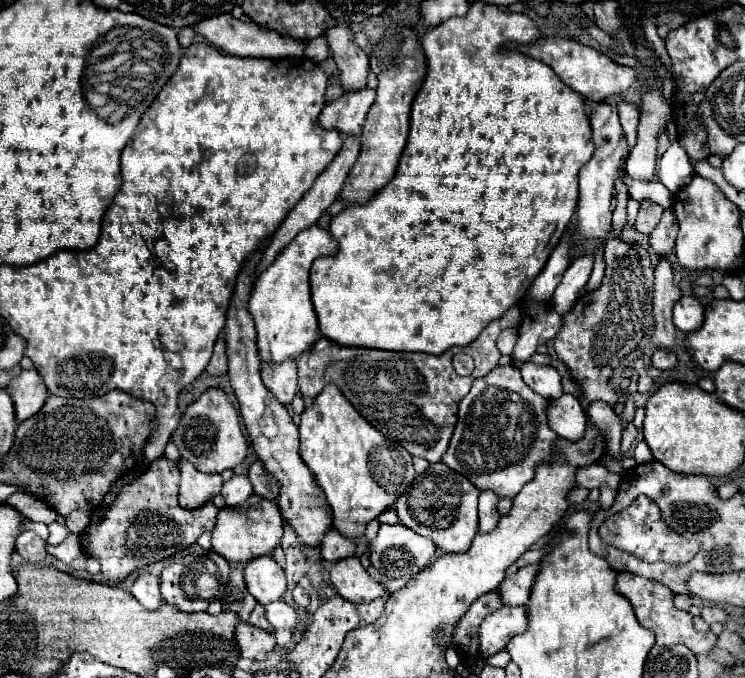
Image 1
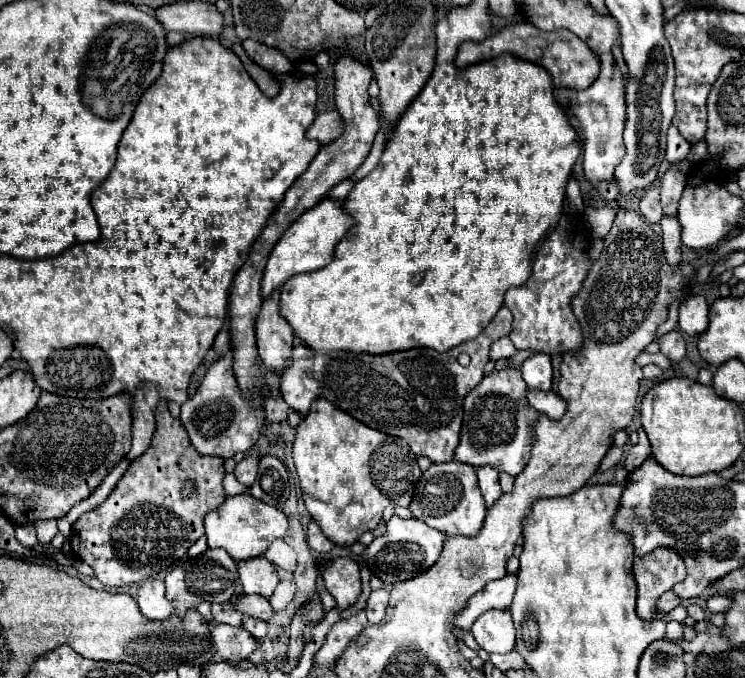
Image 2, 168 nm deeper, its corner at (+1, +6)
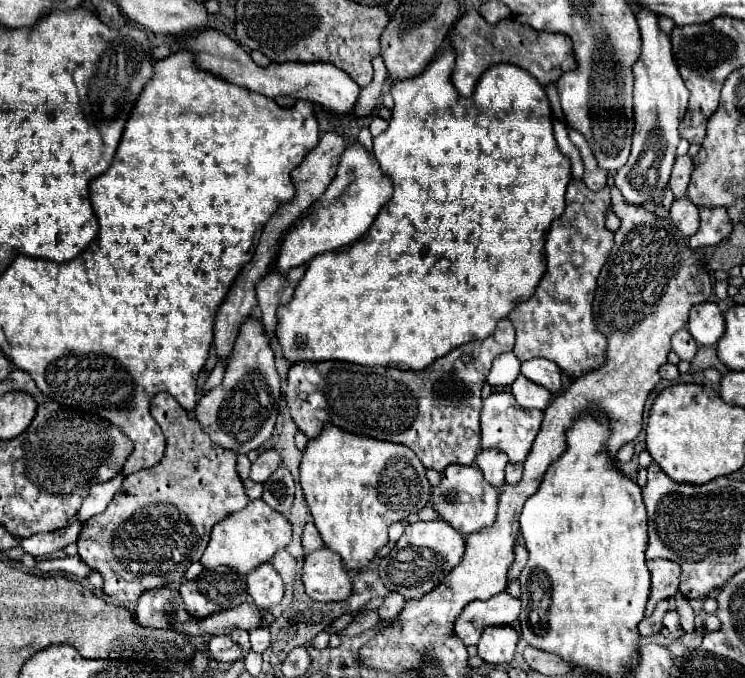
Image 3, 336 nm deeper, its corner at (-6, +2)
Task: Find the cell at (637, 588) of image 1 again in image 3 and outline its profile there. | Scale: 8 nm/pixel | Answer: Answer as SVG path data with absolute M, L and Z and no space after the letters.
M667 559L647 561L647 567L651 571L651 595L647 601L645 615L649 617L661 599L669 599L677 593L681 569L679 569L679 565L675 565L673 561L667 561Z

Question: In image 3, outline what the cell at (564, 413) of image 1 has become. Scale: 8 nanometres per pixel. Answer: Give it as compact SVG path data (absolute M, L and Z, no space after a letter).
M519 375L513 385L511 385L511 393L515 395L517 403L525 409L545 409L551 401L551 393L547 389L541 389L537 383L529 381L527 377Z

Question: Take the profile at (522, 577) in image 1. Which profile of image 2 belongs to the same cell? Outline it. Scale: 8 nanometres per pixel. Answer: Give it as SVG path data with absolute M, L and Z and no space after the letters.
M506 575L502 579L490 581L486 589L482 589L478 595L474 595L464 611L456 617L454 625L460 629L470 629L472 623L488 609L508 609L512 599L514 599L514 589L516 589L516 575Z

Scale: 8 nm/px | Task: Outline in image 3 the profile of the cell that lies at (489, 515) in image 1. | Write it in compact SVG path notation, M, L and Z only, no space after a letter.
M485 449L479 451L477 455L477 465L485 475L485 481L495 485L495 487L503 487L505 485L505 465L507 465L507 457L505 453L497 451L497 449Z

